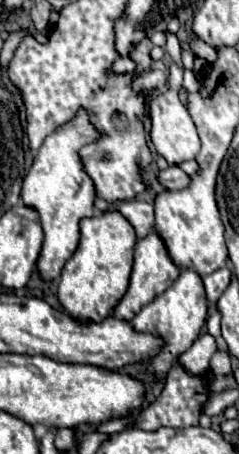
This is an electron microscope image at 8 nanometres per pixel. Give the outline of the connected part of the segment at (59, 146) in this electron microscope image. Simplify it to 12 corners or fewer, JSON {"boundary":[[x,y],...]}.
{"boundary":[[81,109],[45,137],[21,185],[39,213],[43,279],[61,275],[95,215],[79,155],[101,133]]}

